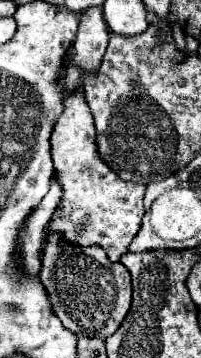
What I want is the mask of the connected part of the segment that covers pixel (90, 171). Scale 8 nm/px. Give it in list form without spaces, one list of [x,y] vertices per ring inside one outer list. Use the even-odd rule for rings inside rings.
[[[79,89],[79,93],[65,93],[63,99],[63,113],[57,119],[53,133],[51,133],[51,157],[53,157],[53,165],[55,171],[61,179],[63,185],[63,199],[59,203],[59,207],[55,209],[53,219],[49,221],[47,229],[49,231],[59,231],[65,235],[67,241],[75,243],[75,245],[101,245],[109,259],[115,263],[119,261],[119,257],[123,253],[127,253],[127,247],[131,243],[131,239],[137,235],[139,227],[141,227],[141,219],[143,219],[143,193],[145,193],[145,185],[139,183],[125,183],[117,173],[113,173],[99,157],[97,153],[97,145],[95,145],[95,125],[93,125],[93,117],[89,111],[89,105],[83,97],[83,91]]]

